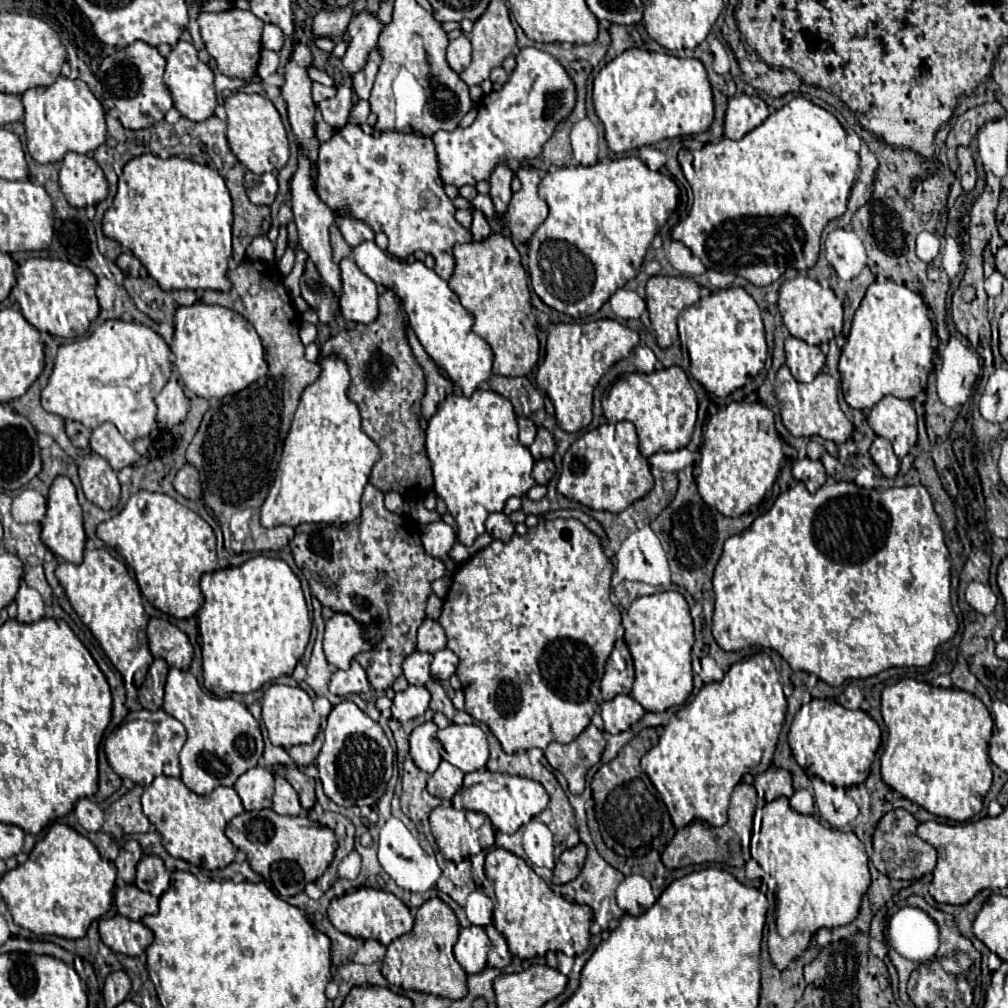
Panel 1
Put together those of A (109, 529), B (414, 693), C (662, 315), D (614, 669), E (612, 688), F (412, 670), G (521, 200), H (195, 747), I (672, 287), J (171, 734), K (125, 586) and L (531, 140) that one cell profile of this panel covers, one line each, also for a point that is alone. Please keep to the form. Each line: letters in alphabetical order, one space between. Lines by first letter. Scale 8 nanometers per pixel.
A
B
C I
D E
F
G
H
J
K
L

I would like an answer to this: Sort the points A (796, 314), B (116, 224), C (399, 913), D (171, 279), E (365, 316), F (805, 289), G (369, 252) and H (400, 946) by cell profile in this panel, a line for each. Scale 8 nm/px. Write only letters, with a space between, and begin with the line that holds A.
A F
B D
C
E
G
H

